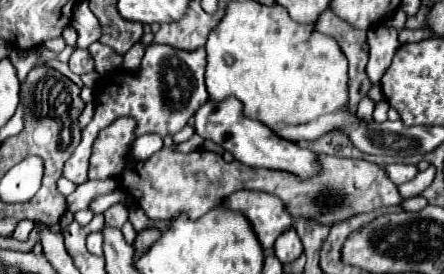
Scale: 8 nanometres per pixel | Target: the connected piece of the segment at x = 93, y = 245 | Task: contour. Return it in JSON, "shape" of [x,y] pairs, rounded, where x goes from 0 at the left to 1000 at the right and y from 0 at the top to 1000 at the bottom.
{"shape":[[[205,850],[196,865],[196,916],[209,931],[232,931],[232,858],[227,850]]]}

